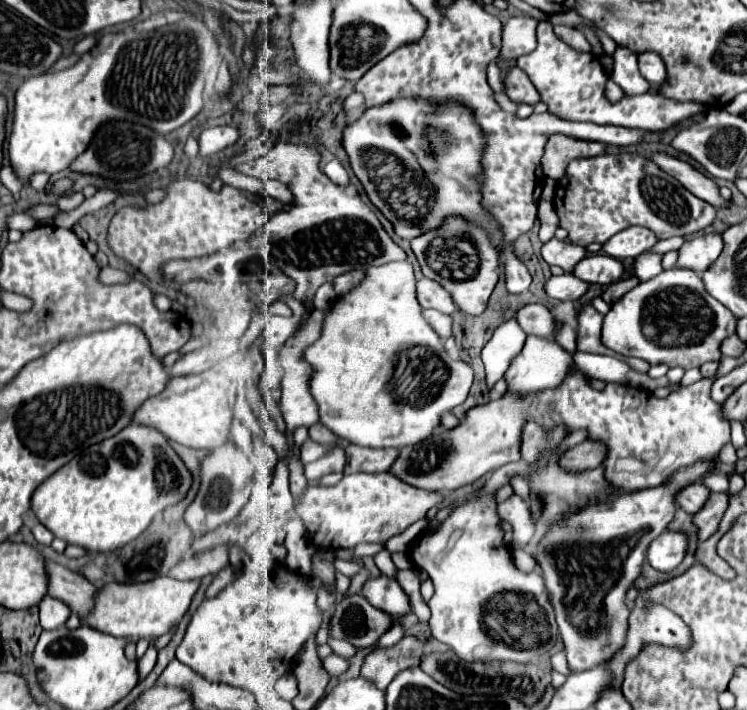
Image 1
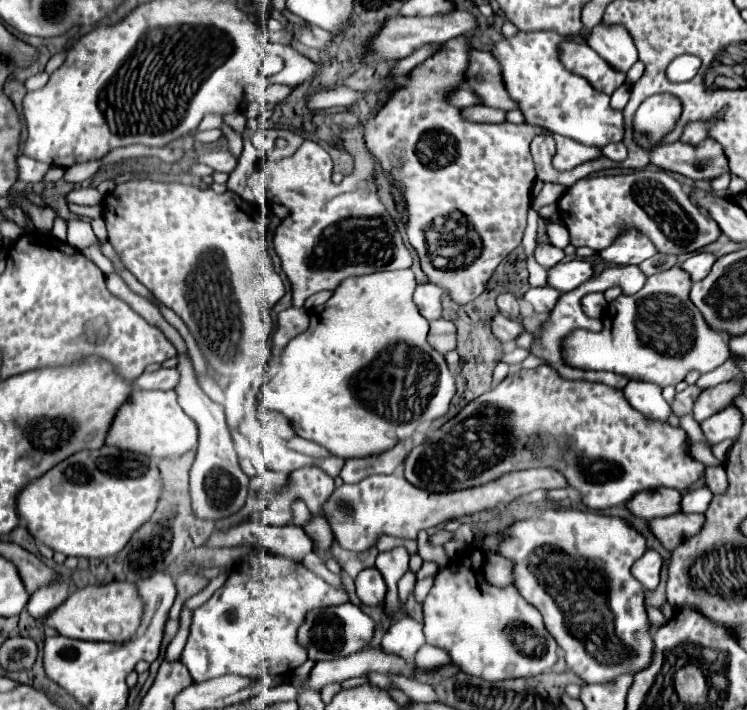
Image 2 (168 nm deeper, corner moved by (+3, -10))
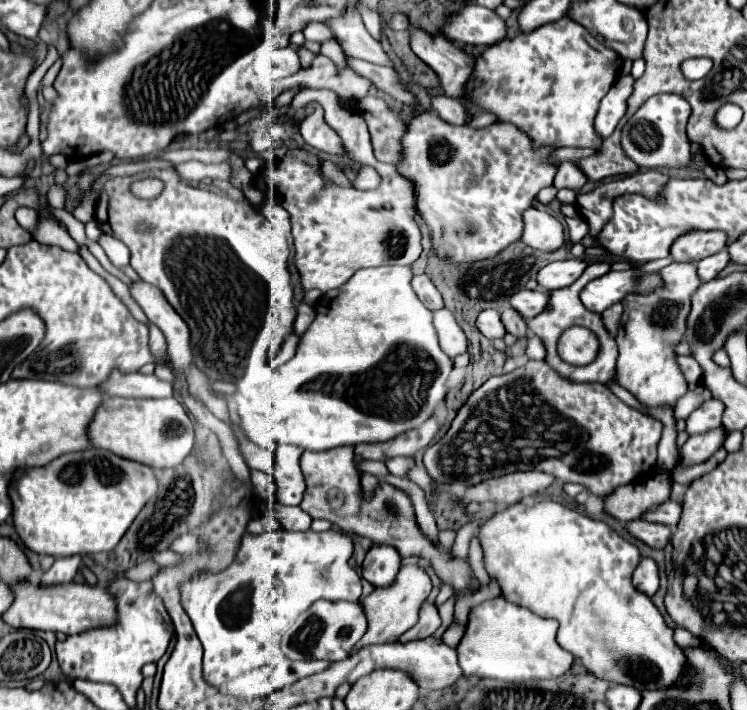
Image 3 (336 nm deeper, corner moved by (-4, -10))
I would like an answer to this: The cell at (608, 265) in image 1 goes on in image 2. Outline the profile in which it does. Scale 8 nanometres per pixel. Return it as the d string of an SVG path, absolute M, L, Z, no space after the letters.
M570 260L570 262L562 262L562 264L552 266L548 270L546 284L550 288L556 288L558 292L568 292L568 290L574 290L578 284L586 282L592 274L594 274L594 270L592 270L590 262Z

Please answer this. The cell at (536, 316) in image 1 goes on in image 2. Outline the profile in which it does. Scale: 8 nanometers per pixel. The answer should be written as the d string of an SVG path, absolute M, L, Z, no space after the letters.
M502 314L492 316L490 328L492 328L492 334L494 334L502 344L514 342L516 336L522 332L522 324L520 324L518 320L510 320L510 318L502 316Z

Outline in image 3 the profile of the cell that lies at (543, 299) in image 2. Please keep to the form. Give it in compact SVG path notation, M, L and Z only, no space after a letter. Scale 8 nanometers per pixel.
M519 290L511 296L511 306L525 318L535 318L549 304L549 292L543 290Z

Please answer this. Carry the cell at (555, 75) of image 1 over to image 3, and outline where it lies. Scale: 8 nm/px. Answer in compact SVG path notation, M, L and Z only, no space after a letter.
M569 18L545 24L531 34L501 40L489 46L475 62L465 106L471 114L483 110L523 128L535 146L599 148L603 142L595 130L601 98L613 86L615 54L599 44L581 24Z

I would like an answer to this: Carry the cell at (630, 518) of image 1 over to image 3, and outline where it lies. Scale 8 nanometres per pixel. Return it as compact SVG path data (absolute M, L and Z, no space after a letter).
M551 500L539 502L535 508L515 504L497 512L479 528L479 542L485 554L485 568L497 578L503 596L541 618L557 620L559 646L571 652L593 676L611 684L631 684L639 690L689 684L693 680L695 672L683 662L683 652L673 642L673 630L665 624L651 598L631 582L631 574L641 560L639 548L605 522Z

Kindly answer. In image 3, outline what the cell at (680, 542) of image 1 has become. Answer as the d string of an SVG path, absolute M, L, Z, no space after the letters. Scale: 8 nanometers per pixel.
M641 558L639 566L633 572L633 584L647 596L653 596L659 590L659 568L655 560Z

